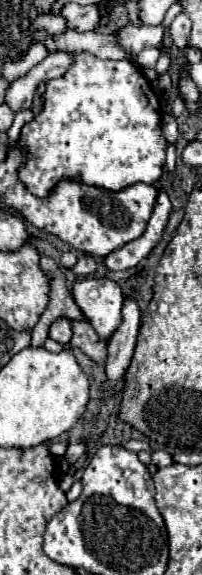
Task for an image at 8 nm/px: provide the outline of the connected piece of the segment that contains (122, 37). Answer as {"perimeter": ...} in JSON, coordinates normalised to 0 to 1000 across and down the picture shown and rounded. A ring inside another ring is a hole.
{"perimeter":[[[614,45],[584,52],[584,77],[604,77],[604,87],[644,97],[653,108],[673,108],[673,97],[693,94],[703,83],[733,80],[782,80],[812,52],[792,45]]]}

